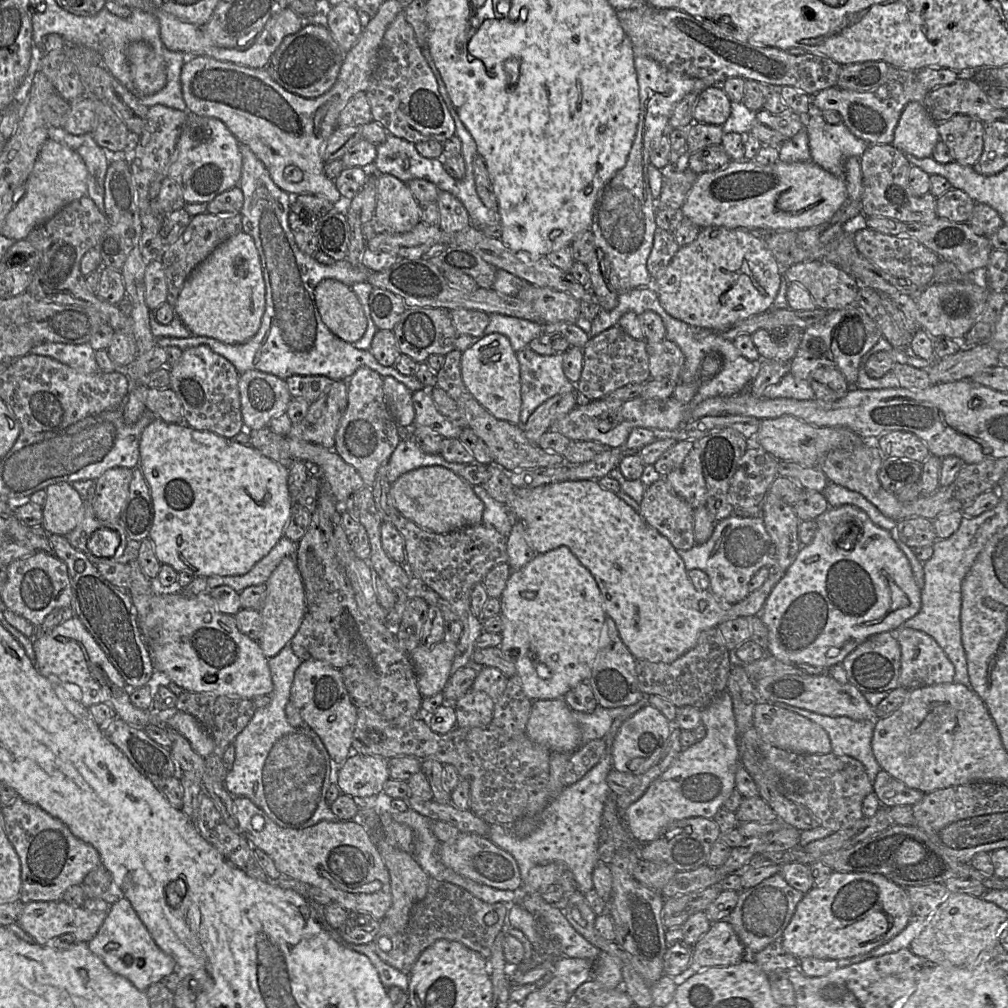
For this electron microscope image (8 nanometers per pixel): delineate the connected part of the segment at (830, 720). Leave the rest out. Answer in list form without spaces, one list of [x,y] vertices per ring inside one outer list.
[[[781,702],[775,705],[804,716],[824,728],[830,737],[832,752],[860,761],[865,766],[869,779],[874,783],[882,769],[872,748],[876,721],[854,720],[847,716],[830,717]]]

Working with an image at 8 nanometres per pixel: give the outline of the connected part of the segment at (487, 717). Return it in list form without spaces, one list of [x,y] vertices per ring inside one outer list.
[[[471,688],[454,704],[457,727],[488,727],[493,719],[495,701],[485,692]]]

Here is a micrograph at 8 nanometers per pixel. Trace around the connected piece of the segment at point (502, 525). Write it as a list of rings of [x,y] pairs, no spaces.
[[[482,485],[473,486],[473,490],[484,504],[482,523],[508,538],[512,531],[514,518],[507,506],[494,500]]]

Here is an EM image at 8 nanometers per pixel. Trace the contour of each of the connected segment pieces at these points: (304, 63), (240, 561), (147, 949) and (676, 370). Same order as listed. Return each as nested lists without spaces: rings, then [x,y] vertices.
[[[306,21],[300,31],[283,39],[265,69],[271,78],[287,91],[304,98],[317,98],[335,84],[345,53],[326,25],[321,22]]]
[[[157,418],[142,432],[139,451],[139,467],[150,487],[154,508],[148,538],[162,564],[170,565],[177,572],[190,570],[198,577],[244,575],[284,536],[292,509],[288,468],[251,445]]]
[[[122,897],[111,905],[97,934],[88,942],[89,949],[114,973],[128,979],[138,990],[146,991],[163,977],[177,969],[172,956],[163,952],[155,943],[145,925],[127,898]]]
[[[663,339],[656,343],[647,342],[646,350],[649,357],[651,379],[668,378],[677,383],[680,382],[685,356],[678,345]]]

